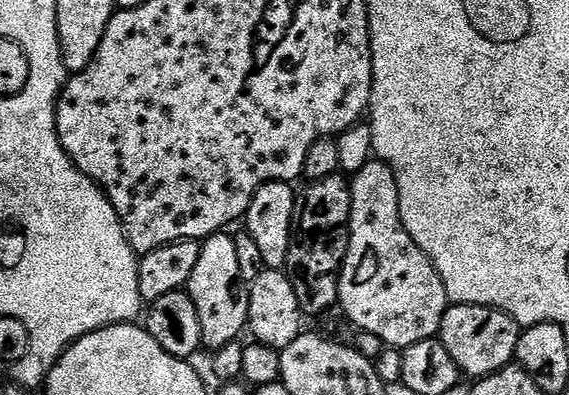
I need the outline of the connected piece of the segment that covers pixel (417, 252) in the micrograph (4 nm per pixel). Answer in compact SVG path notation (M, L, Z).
M373 161L364 166L357 175L351 176L352 208L348 226L348 252L340 270L339 310L348 314L348 319L356 327L361 327L368 335L381 339L381 344L389 347L405 348L418 341L426 341L439 336L442 317L450 306L448 294L442 285L442 277L434 269L430 257L410 237L400 212L398 181L390 165Z

